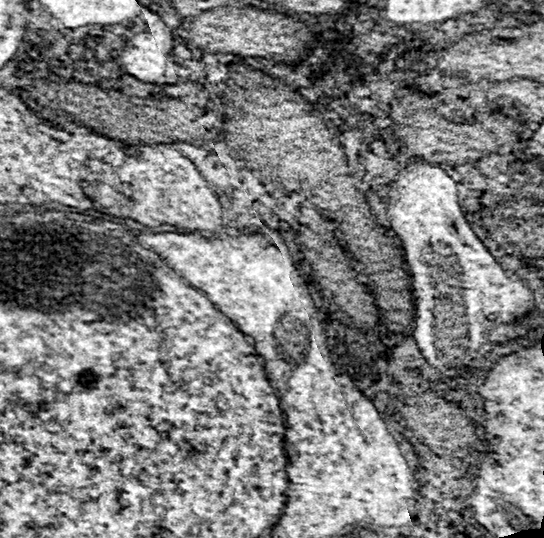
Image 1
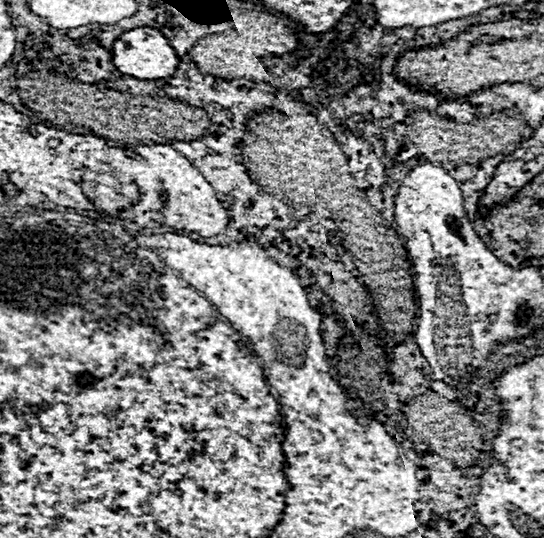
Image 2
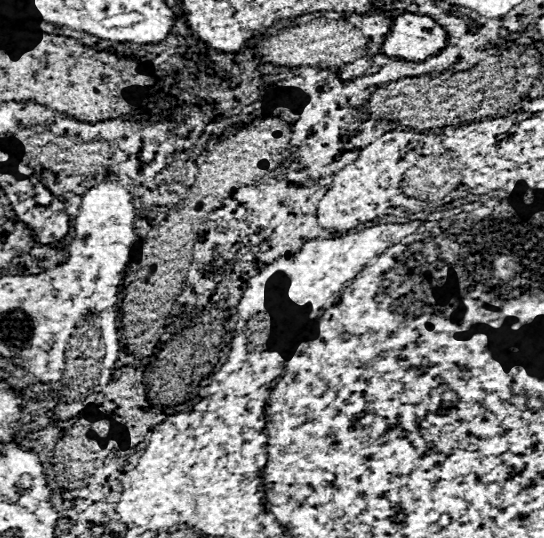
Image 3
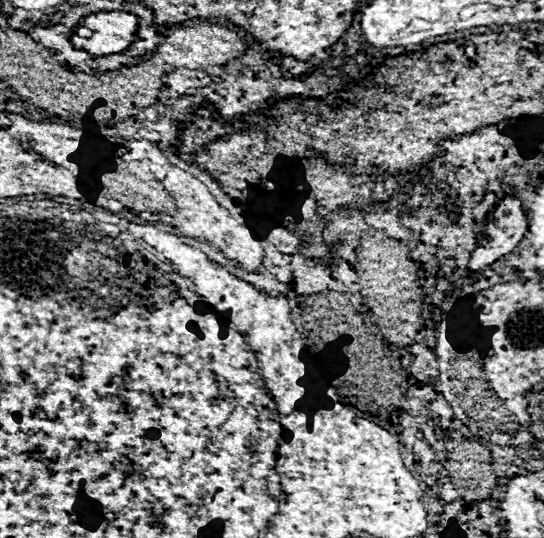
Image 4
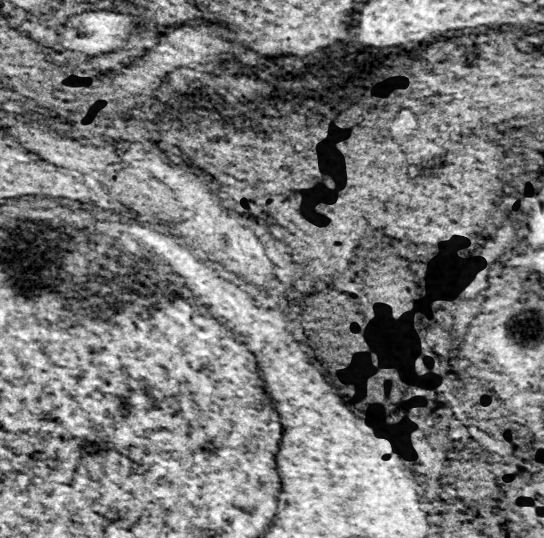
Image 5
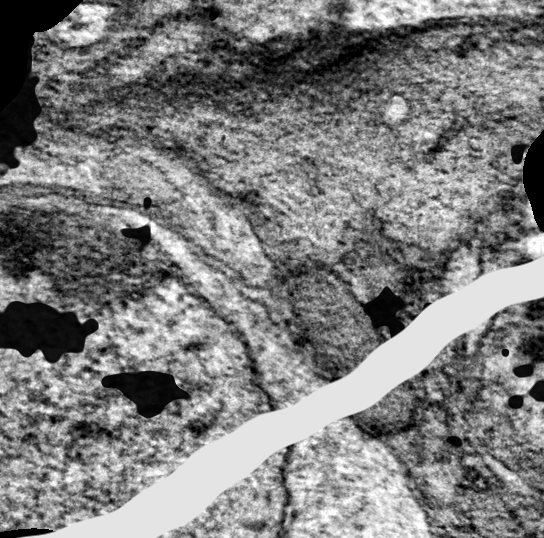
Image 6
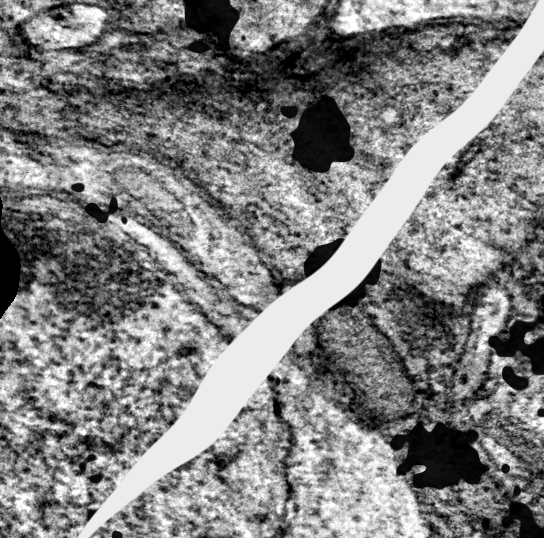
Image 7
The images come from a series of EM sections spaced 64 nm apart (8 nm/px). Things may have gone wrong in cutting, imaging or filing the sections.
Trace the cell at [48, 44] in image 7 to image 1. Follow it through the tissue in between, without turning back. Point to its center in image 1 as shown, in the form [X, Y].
[153, 58]

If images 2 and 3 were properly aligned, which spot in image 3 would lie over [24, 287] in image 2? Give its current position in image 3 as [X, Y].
[524, 275]

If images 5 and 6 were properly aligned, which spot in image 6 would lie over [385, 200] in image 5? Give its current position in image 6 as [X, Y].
[376, 183]

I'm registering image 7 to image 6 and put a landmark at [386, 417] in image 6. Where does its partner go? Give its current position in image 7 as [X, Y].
[385, 408]

